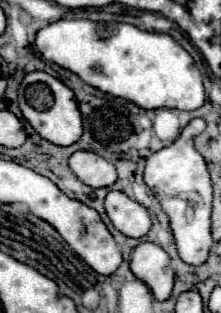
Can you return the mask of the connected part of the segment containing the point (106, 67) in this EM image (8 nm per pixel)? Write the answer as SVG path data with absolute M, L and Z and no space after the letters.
M60 19L36 33L36 51L72 73L84 83L126 99L142 109L182 109L194 111L204 105L200 71L192 57L166 33L142 31L128 23L100 27L88 19Z

